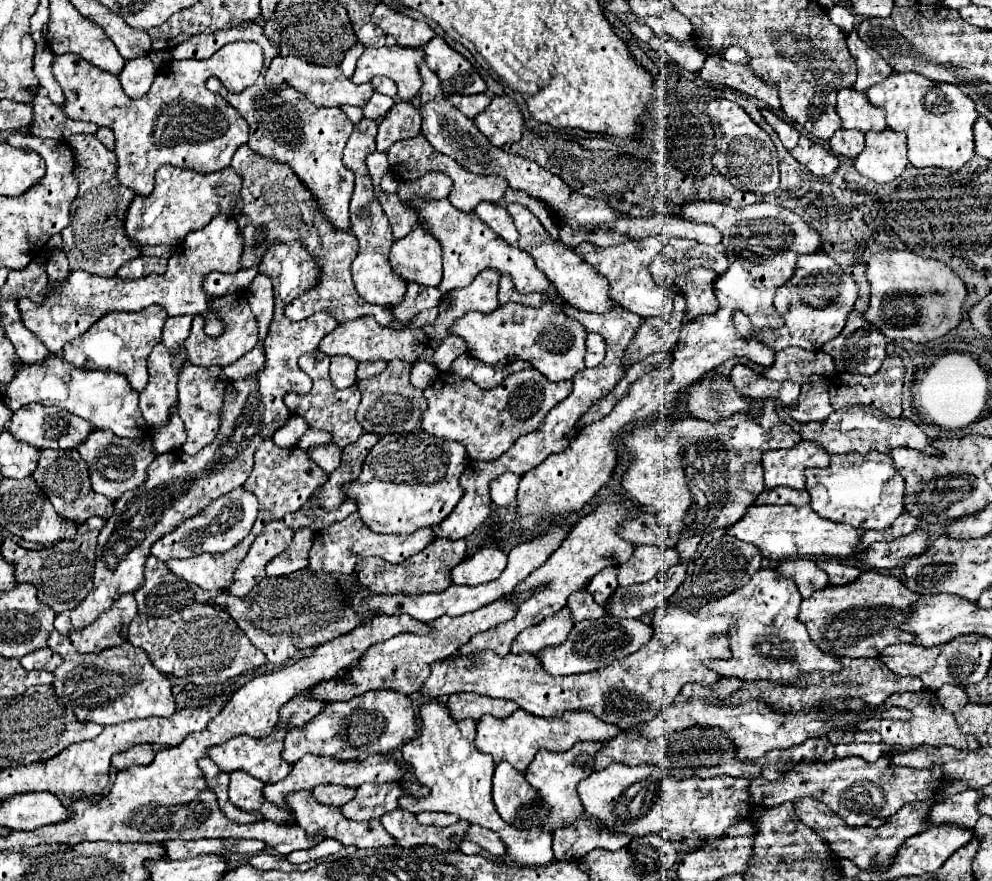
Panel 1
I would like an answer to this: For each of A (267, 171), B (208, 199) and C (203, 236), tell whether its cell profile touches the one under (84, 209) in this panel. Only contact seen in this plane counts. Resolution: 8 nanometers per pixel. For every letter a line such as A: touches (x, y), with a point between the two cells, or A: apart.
A: apart
B: touches (124, 229)
C: touches (93, 274)

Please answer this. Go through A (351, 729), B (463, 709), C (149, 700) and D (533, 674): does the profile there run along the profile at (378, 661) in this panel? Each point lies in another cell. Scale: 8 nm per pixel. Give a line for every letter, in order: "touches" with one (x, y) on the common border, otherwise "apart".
A: touches (368, 691)
B: apart
C: apart
D: touches (429, 670)

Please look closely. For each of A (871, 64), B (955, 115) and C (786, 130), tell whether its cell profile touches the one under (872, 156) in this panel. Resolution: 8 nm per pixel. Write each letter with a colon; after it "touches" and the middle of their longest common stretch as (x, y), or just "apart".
A: apart
B: touches (906, 141)
C: apart

